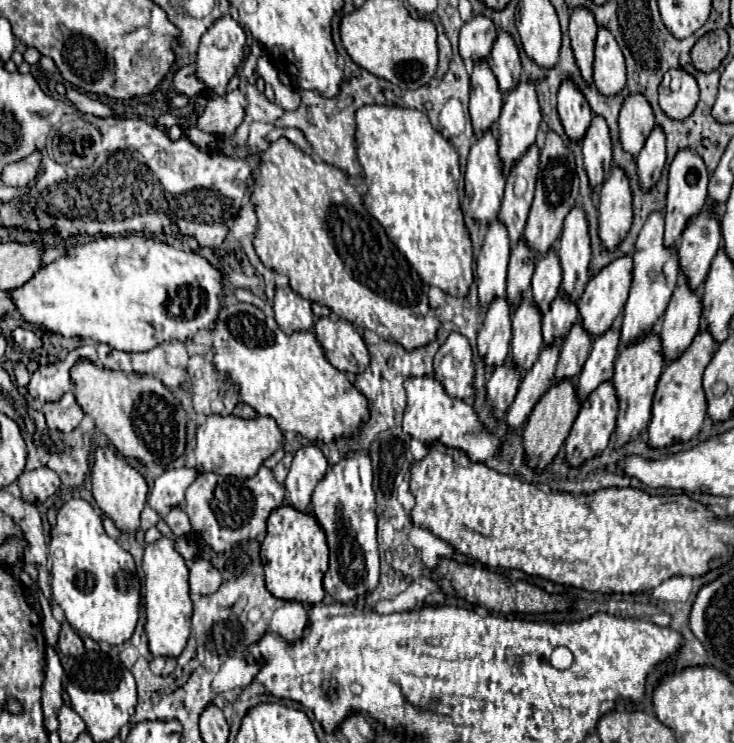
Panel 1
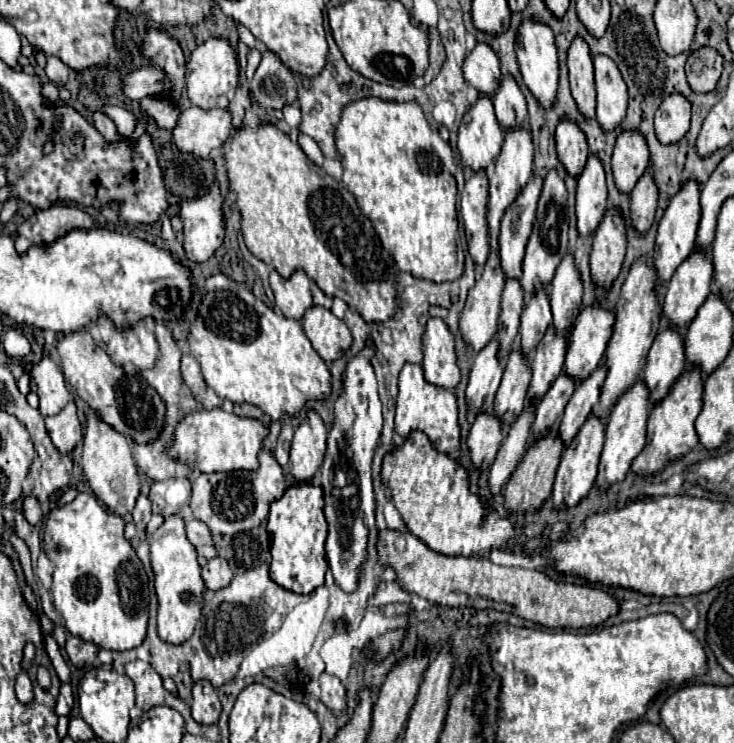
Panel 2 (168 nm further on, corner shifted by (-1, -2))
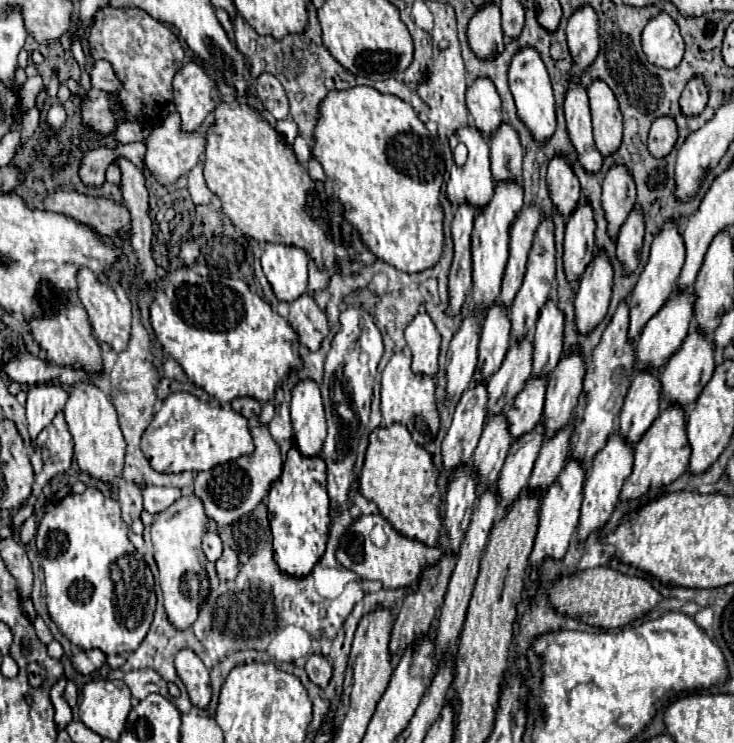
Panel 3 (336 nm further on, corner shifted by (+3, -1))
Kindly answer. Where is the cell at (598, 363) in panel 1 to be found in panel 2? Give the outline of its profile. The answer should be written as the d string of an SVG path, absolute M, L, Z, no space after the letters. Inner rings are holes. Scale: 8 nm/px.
M599 365L599 367L589 375L589 379L581 381L581 383L577 385L571 401L569 401L567 407L565 407L565 413L563 413L563 417L561 417L561 423L559 423L559 427L557 427L557 435L559 435L559 439L563 441L565 447L575 439L579 427L587 421L587 417L591 415L593 407L597 405L603 381L605 381L605 367Z

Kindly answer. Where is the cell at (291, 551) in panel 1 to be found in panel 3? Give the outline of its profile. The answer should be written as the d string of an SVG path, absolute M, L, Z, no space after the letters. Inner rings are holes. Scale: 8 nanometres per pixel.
M291 448L283 464L283 474L269 492L273 560L277 562L279 570L287 576L293 578L309 576L313 566L321 560L325 552L327 530L331 524L325 478L327 478L325 464L321 464L319 456L313 456L313 460L305 460L305 456L297 452L297 448Z

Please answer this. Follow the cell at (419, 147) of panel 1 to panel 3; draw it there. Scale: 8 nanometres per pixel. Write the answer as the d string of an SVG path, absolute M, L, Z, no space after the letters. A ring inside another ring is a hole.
M371 86L329 92L321 102L313 156L321 162L327 178L331 178L335 196L345 208L345 218L359 230L361 238L379 260L409 274L433 268L441 260L445 236L443 206L439 200L441 176L437 174L437 152L429 130L409 102L381 94Z

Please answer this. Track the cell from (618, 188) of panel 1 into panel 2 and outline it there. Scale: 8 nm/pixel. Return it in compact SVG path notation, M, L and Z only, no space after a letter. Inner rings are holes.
M611 209L605 213L601 225L593 235L591 277L597 287L609 289L609 285L617 279L623 265L625 249L625 221L617 209Z

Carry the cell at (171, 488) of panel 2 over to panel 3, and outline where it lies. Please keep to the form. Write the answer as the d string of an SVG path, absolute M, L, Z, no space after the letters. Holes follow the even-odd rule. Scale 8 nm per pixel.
M147 486L143 488L143 506L149 514L159 514L167 510L177 498L181 498L181 490L173 486Z

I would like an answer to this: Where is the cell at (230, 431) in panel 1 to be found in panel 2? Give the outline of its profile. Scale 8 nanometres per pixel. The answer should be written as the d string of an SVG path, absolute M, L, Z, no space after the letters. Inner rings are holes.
M221 407L211 411L197 411L185 415L175 431L173 431L173 445L167 447L167 453L179 461L187 463L191 469L201 473L215 473L215 471L235 471L235 469L251 469L259 467L257 453L261 443L267 435L267 425L257 419L239 417L235 413L227 413Z

